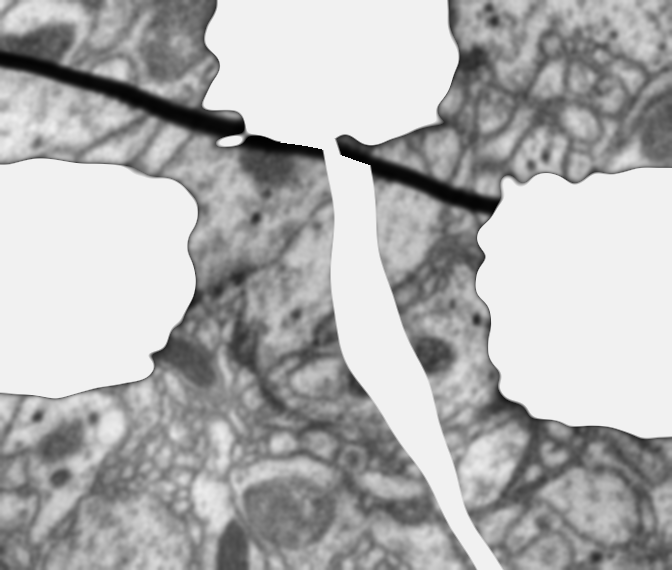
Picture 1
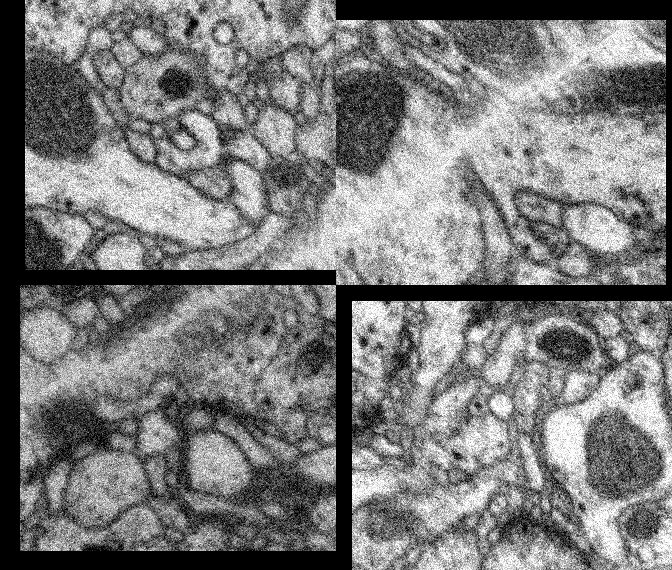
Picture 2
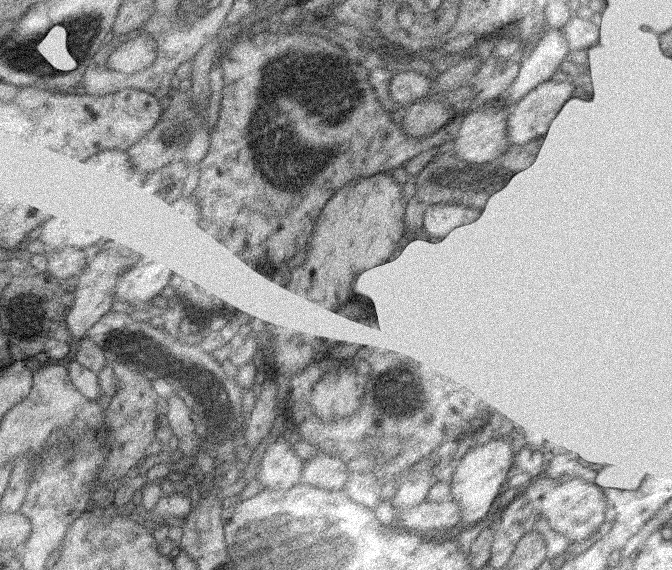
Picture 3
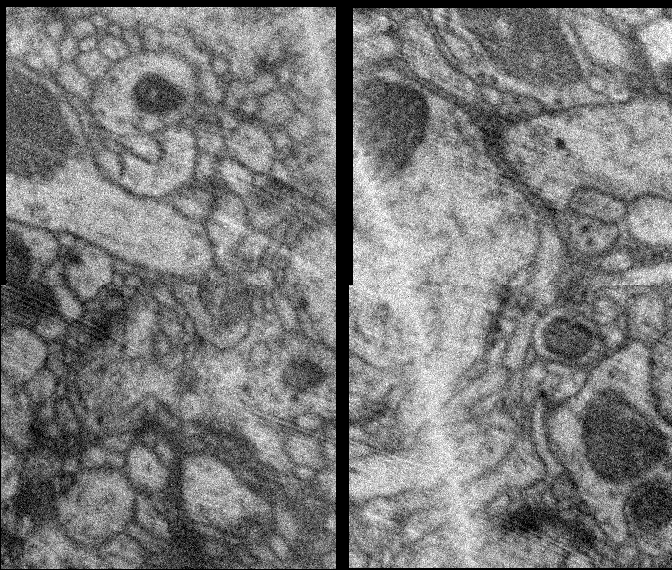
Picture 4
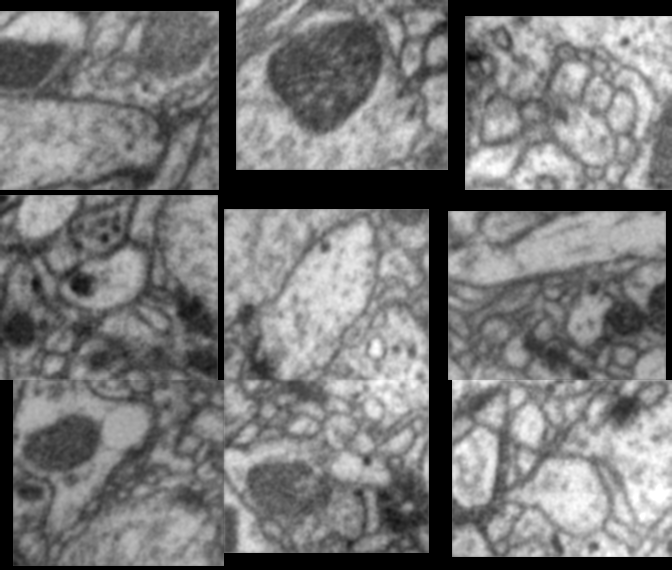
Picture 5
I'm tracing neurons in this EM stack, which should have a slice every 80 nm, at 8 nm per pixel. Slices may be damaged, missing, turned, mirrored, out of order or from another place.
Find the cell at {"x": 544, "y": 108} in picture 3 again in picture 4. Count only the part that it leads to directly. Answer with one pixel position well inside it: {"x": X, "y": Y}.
{"x": 158, "y": 179}

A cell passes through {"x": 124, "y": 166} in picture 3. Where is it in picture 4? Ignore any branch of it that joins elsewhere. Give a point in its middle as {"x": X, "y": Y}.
{"x": 654, "y": 220}

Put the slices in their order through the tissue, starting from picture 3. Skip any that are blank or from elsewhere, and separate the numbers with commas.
3, 1, 5, 2, 4

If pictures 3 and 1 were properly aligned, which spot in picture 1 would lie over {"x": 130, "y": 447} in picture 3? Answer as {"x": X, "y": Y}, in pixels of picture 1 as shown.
{"x": 138, "y": 426}

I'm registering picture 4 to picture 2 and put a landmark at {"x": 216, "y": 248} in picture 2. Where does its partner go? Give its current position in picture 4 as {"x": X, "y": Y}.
{"x": 178, "y": 268}

